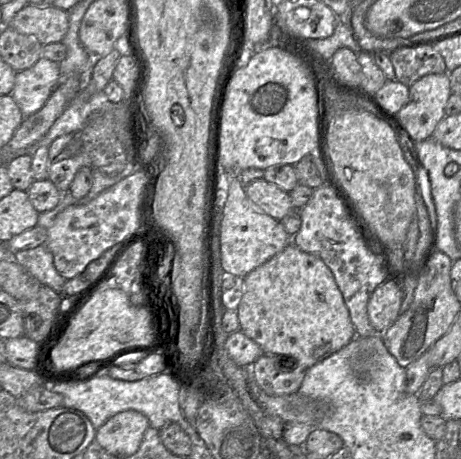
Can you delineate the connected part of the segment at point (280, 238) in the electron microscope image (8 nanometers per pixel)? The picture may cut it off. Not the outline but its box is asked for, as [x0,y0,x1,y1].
[220,177,290,277]

